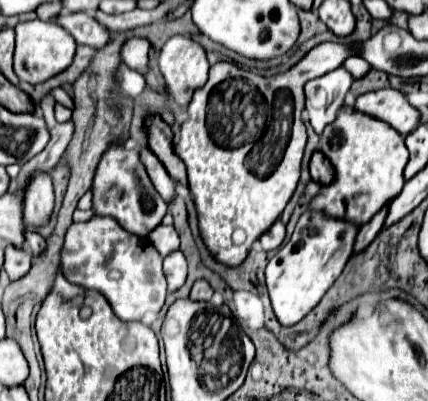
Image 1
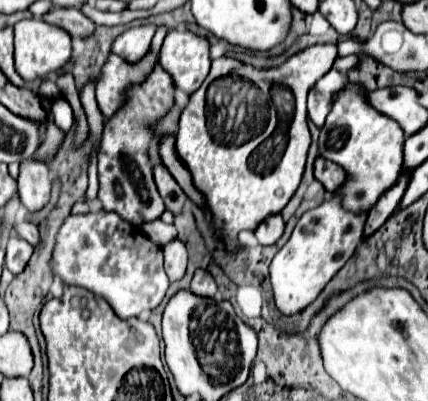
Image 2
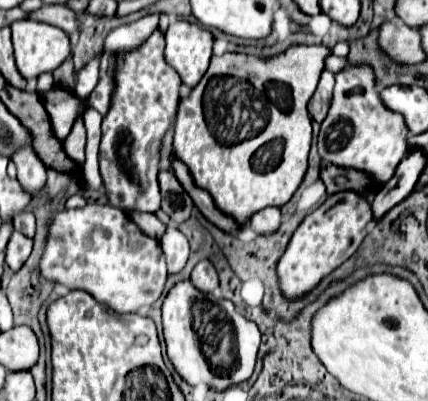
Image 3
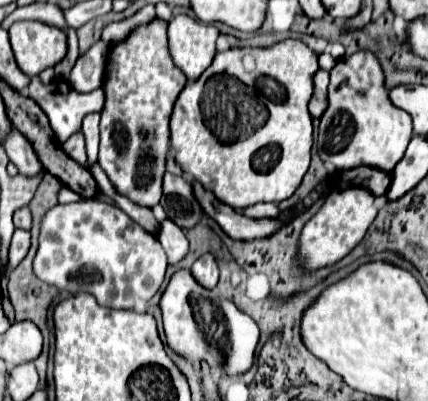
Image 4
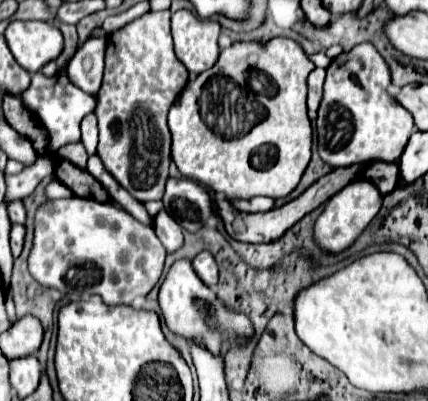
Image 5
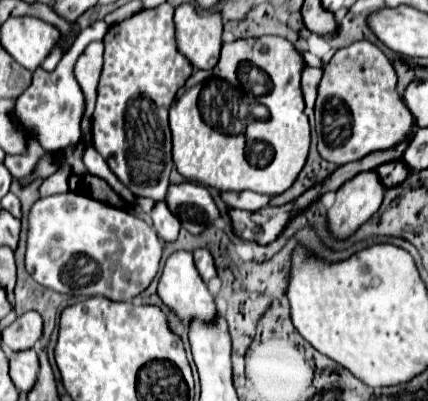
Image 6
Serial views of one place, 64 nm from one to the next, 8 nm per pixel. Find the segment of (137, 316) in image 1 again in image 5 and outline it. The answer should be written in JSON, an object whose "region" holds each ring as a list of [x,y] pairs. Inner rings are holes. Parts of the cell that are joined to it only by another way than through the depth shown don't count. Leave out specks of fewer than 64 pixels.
{"region":[[[68,198],[68,200],[48,200],[36,212],[36,230],[34,230],[34,248],[28,258],[30,274],[48,288],[56,288],[64,294],[76,292],[76,296],[102,296],[102,302],[108,306],[132,304],[136,296],[146,296],[160,280],[164,270],[166,250],[154,234],[152,226],[140,224],[128,212],[114,204],[96,202],[90,198]],[[70,268],[90,268],[90,274],[84,274],[76,284],[68,280]]]}

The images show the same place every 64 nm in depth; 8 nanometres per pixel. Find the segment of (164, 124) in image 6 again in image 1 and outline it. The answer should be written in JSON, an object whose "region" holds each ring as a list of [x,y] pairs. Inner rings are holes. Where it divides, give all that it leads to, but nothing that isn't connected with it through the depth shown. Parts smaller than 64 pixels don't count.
{"region":[[[112,144],[102,160],[100,166],[96,170],[96,176],[92,180],[92,210],[98,216],[112,216],[124,230],[146,238],[148,232],[152,232],[152,228],[156,228],[168,206],[162,200],[162,196],[154,190],[148,174],[144,172],[144,166],[138,158],[138,150],[126,150],[122,144]]]}

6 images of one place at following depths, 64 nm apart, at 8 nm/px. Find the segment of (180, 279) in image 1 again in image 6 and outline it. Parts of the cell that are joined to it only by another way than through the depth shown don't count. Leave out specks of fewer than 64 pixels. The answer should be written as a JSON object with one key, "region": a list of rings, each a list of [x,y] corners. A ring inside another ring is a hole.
{"region":[[[156,202],[154,210],[152,210],[152,222],[154,222],[154,228],[156,228],[160,240],[164,240],[164,242],[174,242],[174,240],[178,238],[180,222],[178,222],[176,216],[168,210],[166,202]]]}

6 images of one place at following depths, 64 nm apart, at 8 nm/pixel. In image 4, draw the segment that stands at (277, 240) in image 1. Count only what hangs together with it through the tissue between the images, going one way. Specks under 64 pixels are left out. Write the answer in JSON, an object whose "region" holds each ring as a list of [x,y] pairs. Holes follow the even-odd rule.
{"region":[[[256,204],[256,206],[244,208],[242,214],[252,218],[252,220],[258,220],[258,218],[278,218],[280,210],[278,210],[276,204]]]}

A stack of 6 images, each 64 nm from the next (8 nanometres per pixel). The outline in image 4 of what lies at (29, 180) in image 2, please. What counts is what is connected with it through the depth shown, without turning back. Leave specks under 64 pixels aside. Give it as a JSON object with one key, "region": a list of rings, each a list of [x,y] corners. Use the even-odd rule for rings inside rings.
{"region":[[[12,132],[6,138],[4,150],[6,150],[10,162],[16,164],[18,174],[32,178],[32,176],[38,176],[42,172],[42,164],[38,160],[32,144],[20,132]]]}

